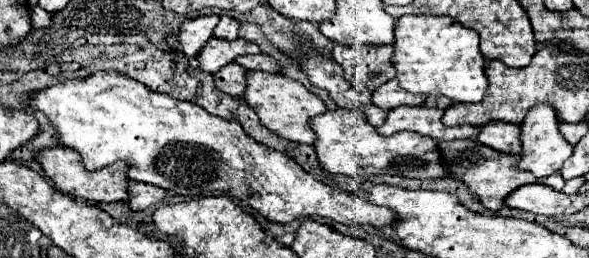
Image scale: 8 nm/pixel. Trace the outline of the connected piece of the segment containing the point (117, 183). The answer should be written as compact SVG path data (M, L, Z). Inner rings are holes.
M53 146L53 150L41 150L41 154L35 154L37 162L45 170L45 174L55 182L55 188L63 194L69 194L77 200L85 202L117 202L117 200L127 200L127 164L125 162L115 162L113 166L105 166L101 170L87 170L75 154L75 150L69 150L65 146Z

